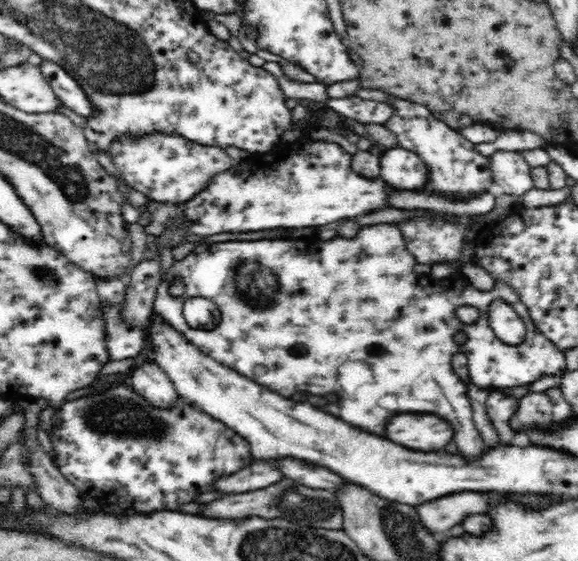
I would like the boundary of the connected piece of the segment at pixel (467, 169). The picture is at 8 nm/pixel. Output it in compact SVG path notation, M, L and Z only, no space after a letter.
M399 97L387 102L395 114L385 122L385 126L399 138L399 146L417 153L428 168L429 180L419 192L435 192L441 196L467 198L479 192L487 192L493 184L493 175L489 166L489 157L481 155L475 144L467 140L459 131L451 129L437 118L425 105L417 104Z

